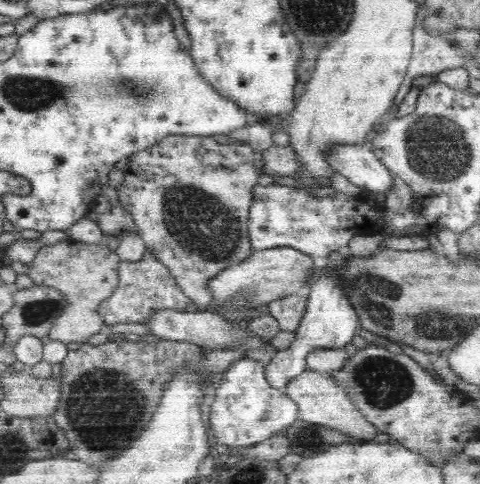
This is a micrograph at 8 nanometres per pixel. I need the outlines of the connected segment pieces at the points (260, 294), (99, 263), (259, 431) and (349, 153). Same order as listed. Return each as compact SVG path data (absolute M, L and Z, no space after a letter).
M284 246L268 248L261 251L252 251L248 259L223 271L216 279L210 282L213 300L223 301L226 297L234 296L234 293L242 292L243 289L252 289L257 292L258 304L266 305L274 300L284 299L286 296L296 295L304 286L309 286L313 281L314 260L312 256L304 254L295 248Z
M67 239L37 249L34 260L27 264L27 275L32 278L35 285L56 289L66 299L66 308L60 312L49 330L48 335L52 340L64 344L76 342L80 345L100 331L105 321L97 312L97 308L117 288L118 265L121 261L118 253L111 250L103 241L90 245Z
M248 358L234 363L218 380L208 406L207 422L219 444L229 447L230 452L249 447L283 432L299 419L297 404L284 389L275 389L266 376L266 366Z
M340 146L332 152L331 163L350 182L370 192L386 195L396 186L397 176L369 146Z

